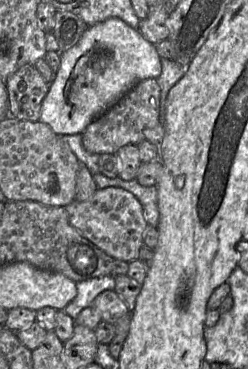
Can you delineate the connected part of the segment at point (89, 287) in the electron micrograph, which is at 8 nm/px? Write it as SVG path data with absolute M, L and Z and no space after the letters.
M108 275L86 281L75 282L76 297L63 309L63 311L76 320L79 313L86 307L92 306L94 299L103 291L114 290L115 276Z

